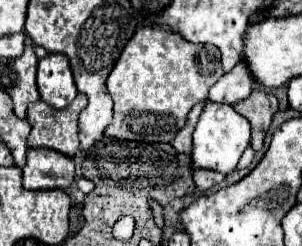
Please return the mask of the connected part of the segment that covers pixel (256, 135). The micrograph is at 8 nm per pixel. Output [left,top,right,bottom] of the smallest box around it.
[234,91,278,151]

